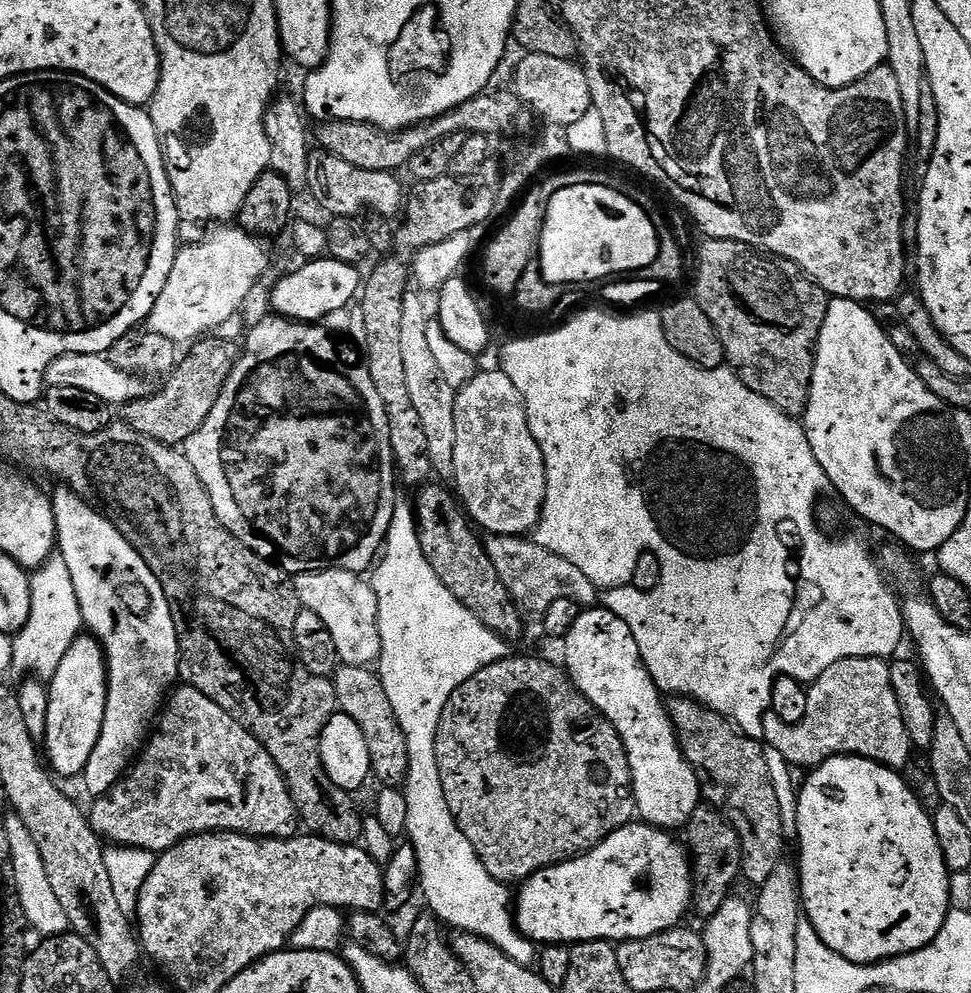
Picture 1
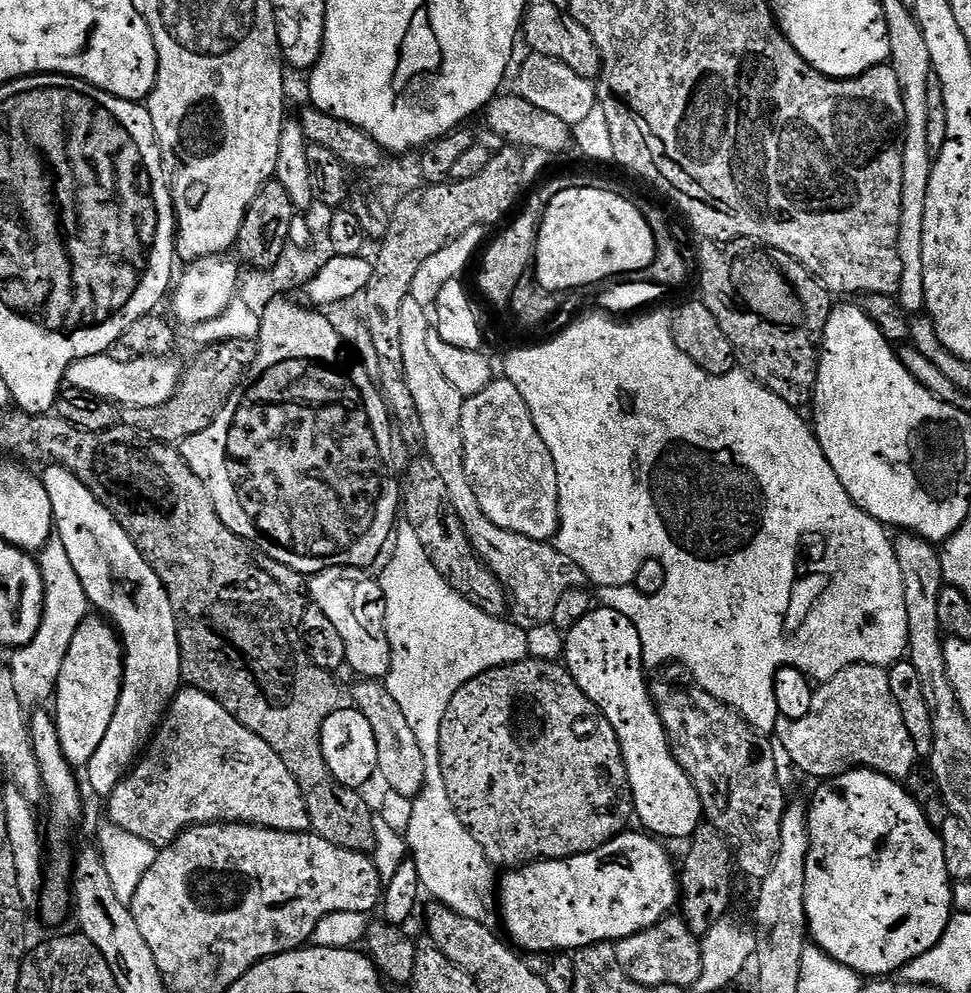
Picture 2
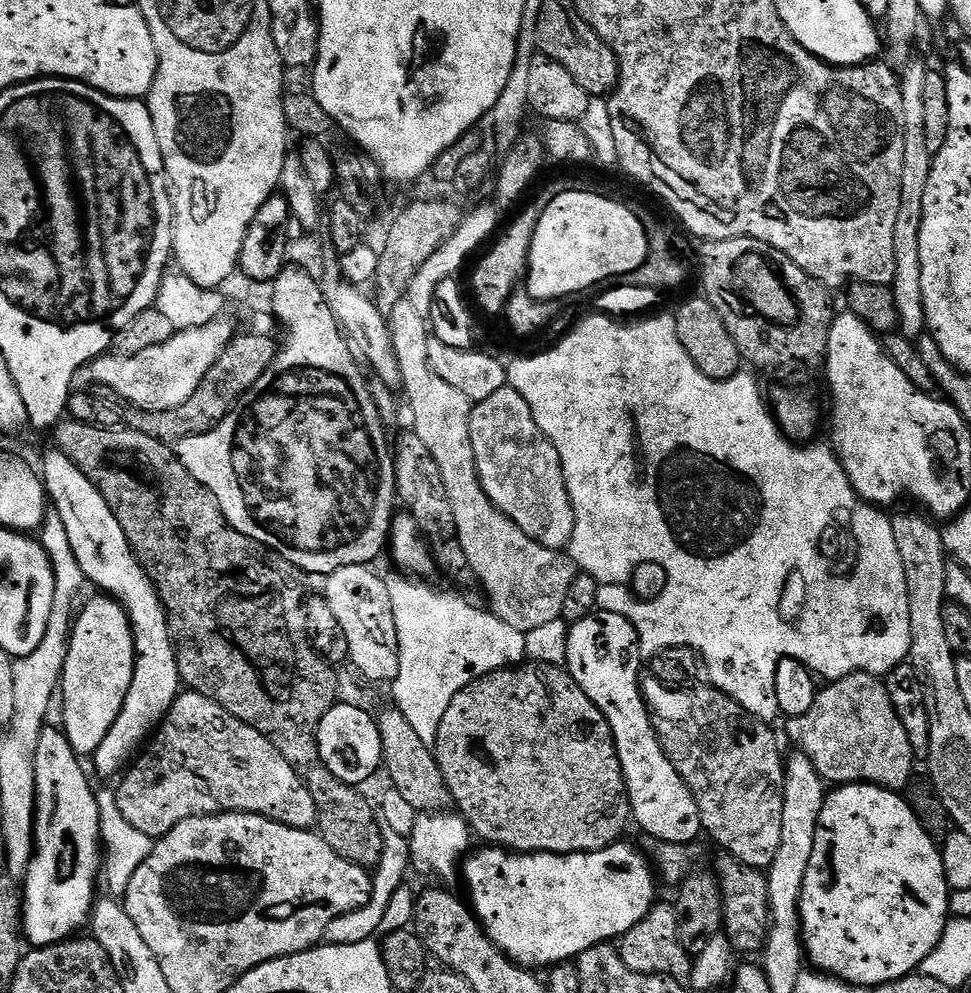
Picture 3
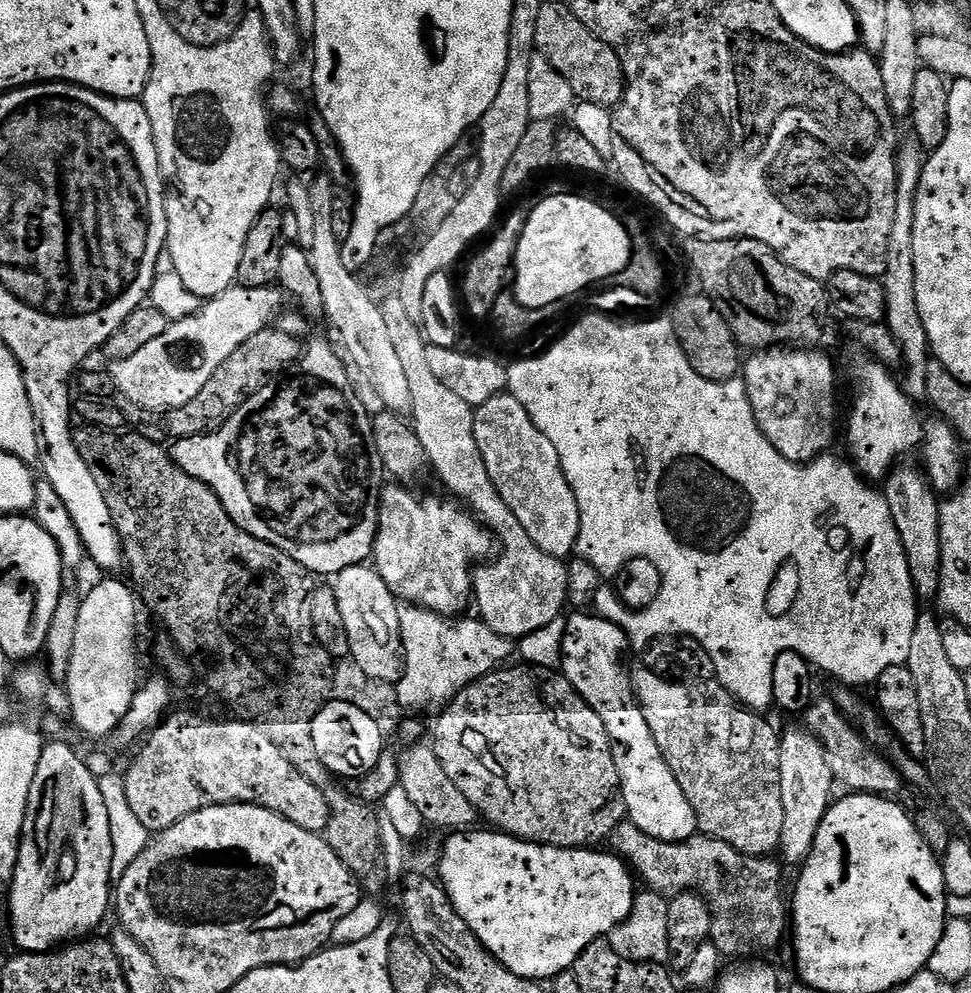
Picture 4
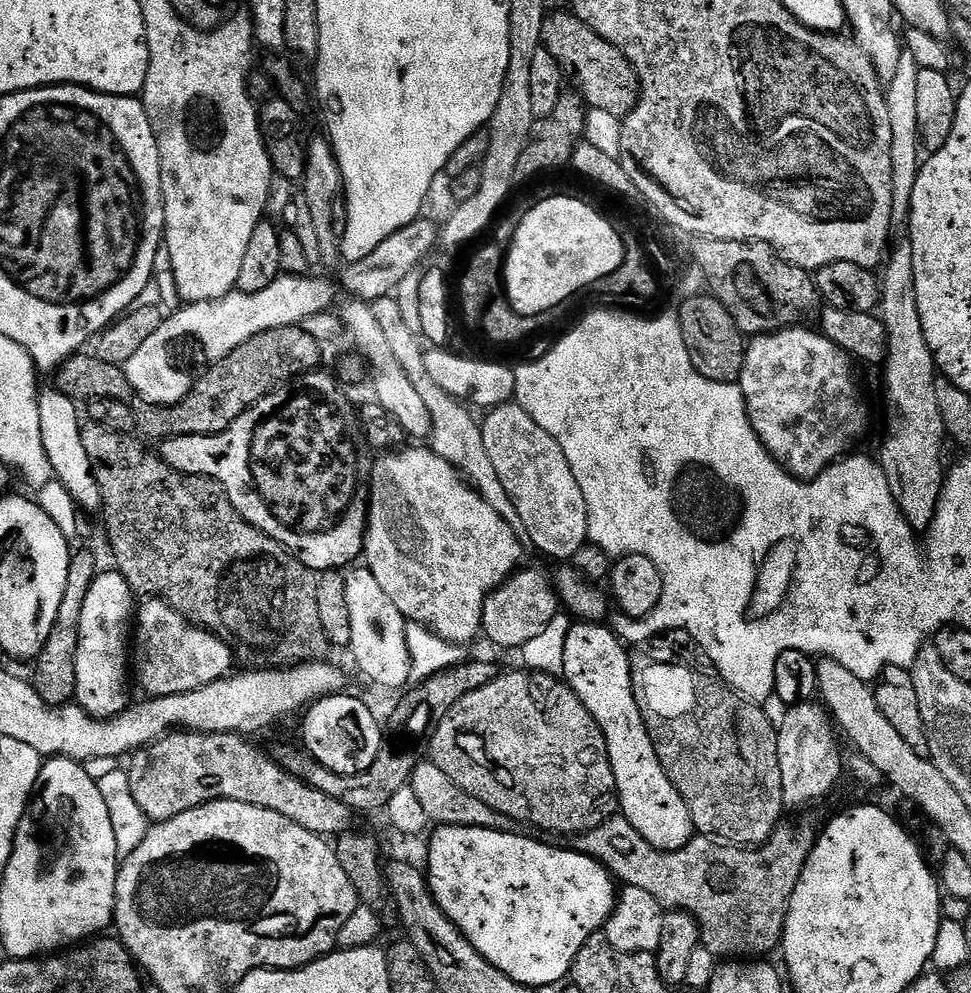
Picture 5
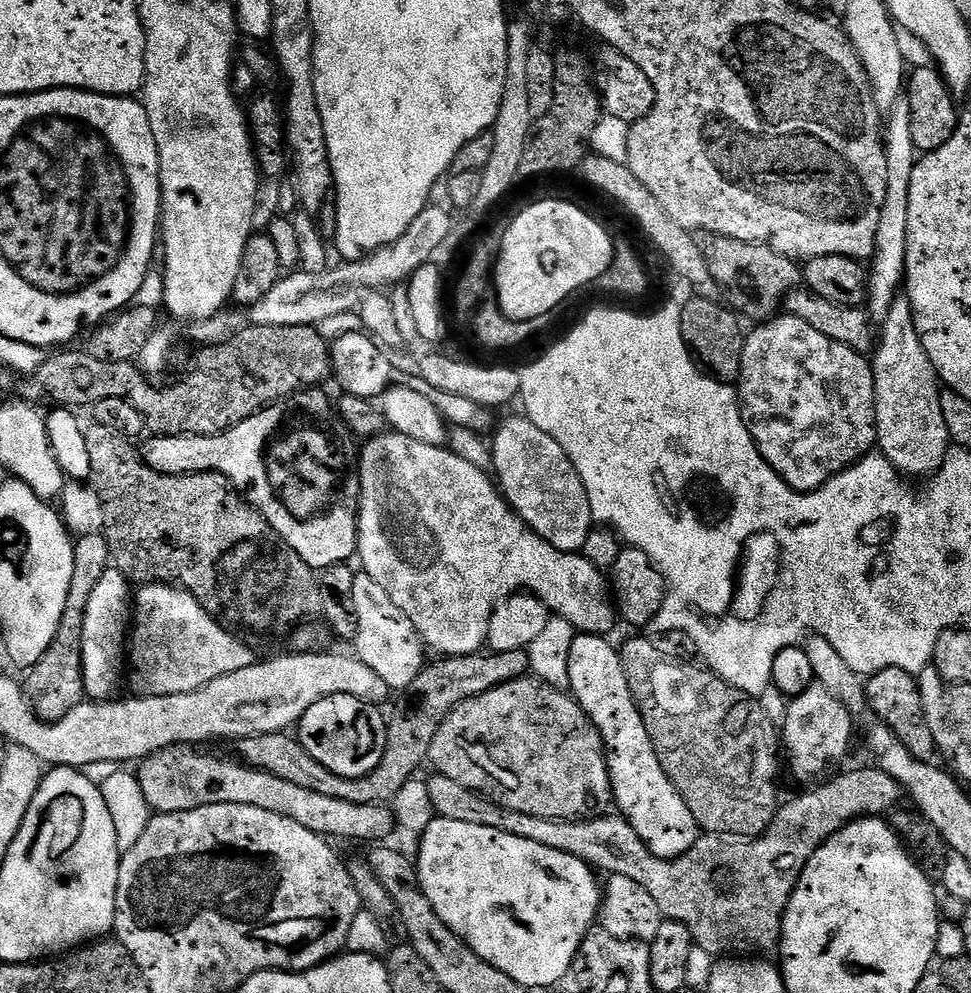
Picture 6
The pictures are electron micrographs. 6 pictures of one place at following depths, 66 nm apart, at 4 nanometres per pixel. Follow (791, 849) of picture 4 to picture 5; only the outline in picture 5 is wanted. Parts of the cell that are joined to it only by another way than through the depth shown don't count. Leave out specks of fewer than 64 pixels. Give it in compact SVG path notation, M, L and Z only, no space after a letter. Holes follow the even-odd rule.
M819 703L793 704L787 709L784 721L776 729L778 766L782 770L782 794L785 809L808 808L832 792L840 780L842 756L836 741L837 729L827 711Z

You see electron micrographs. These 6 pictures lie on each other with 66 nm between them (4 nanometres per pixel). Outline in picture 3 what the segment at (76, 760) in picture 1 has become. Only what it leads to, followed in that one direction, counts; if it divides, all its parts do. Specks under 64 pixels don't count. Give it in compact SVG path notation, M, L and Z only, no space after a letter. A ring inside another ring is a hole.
M96 594L82 608L74 616L64 663L62 731L77 756L92 758L95 757L98 746L102 746L102 738L110 734L110 726L114 726L122 710L122 702L126 702L126 694L134 678L136 647L132 638L132 624L117 600L111 596Z

